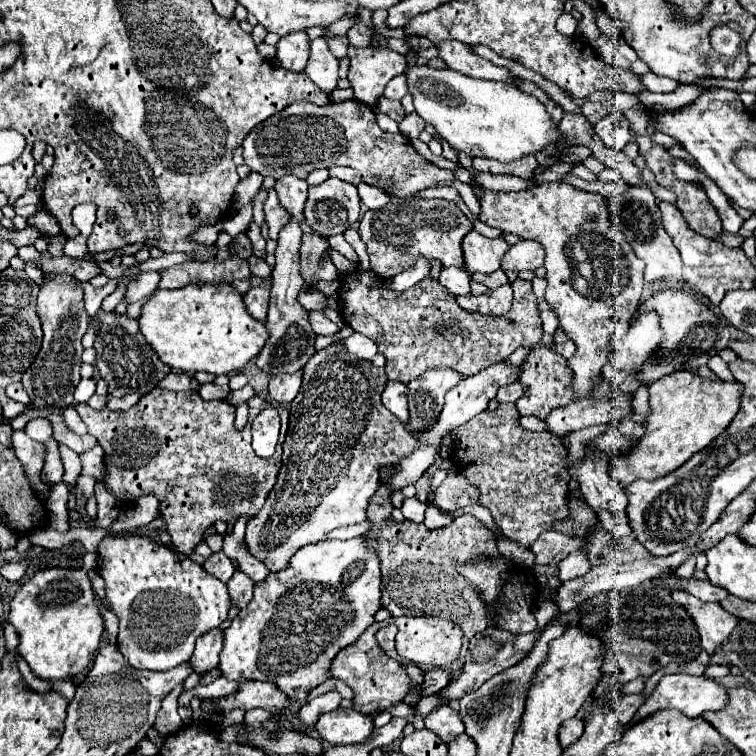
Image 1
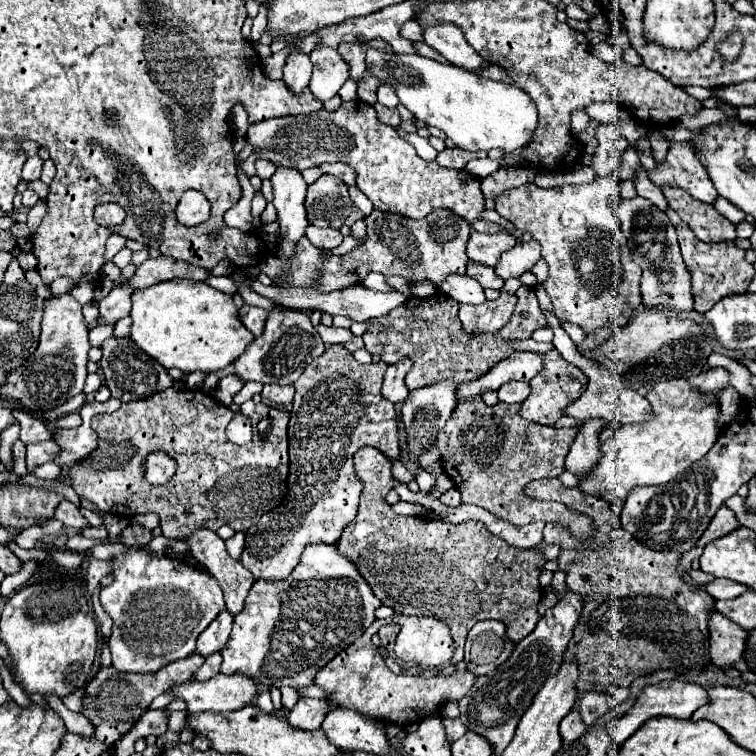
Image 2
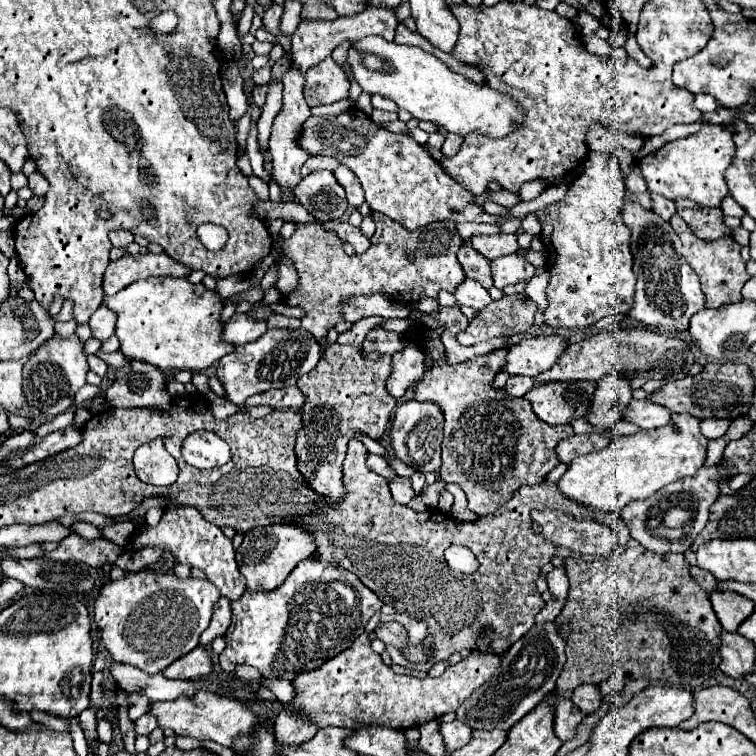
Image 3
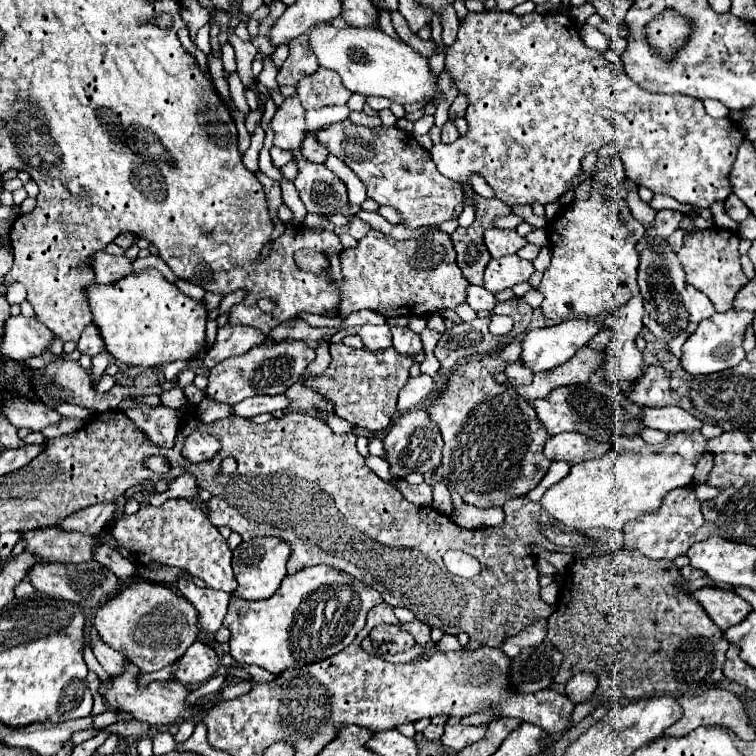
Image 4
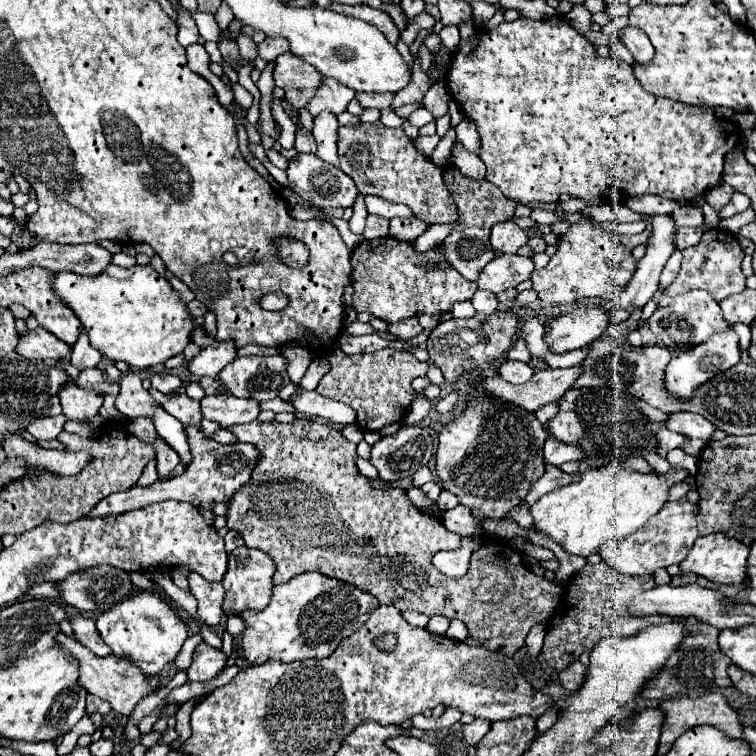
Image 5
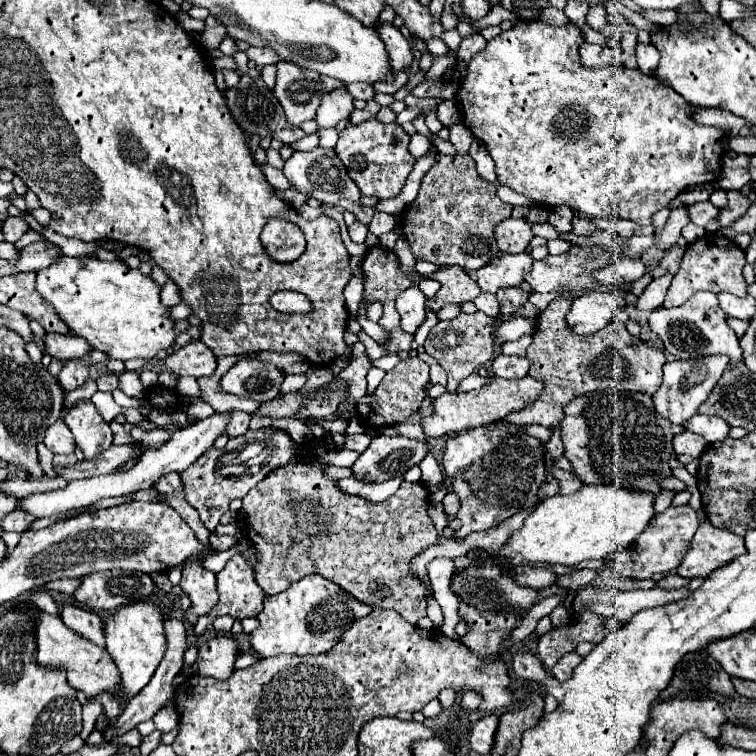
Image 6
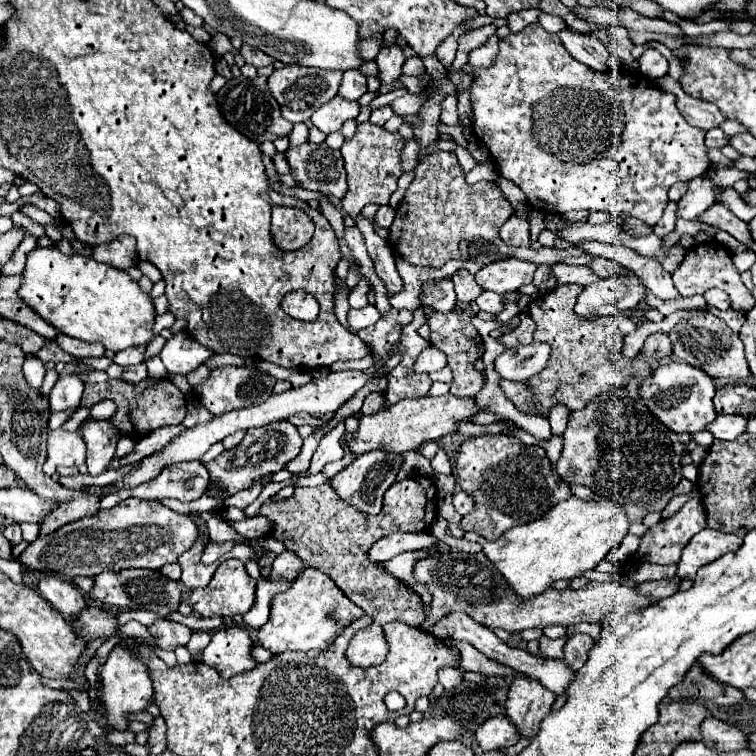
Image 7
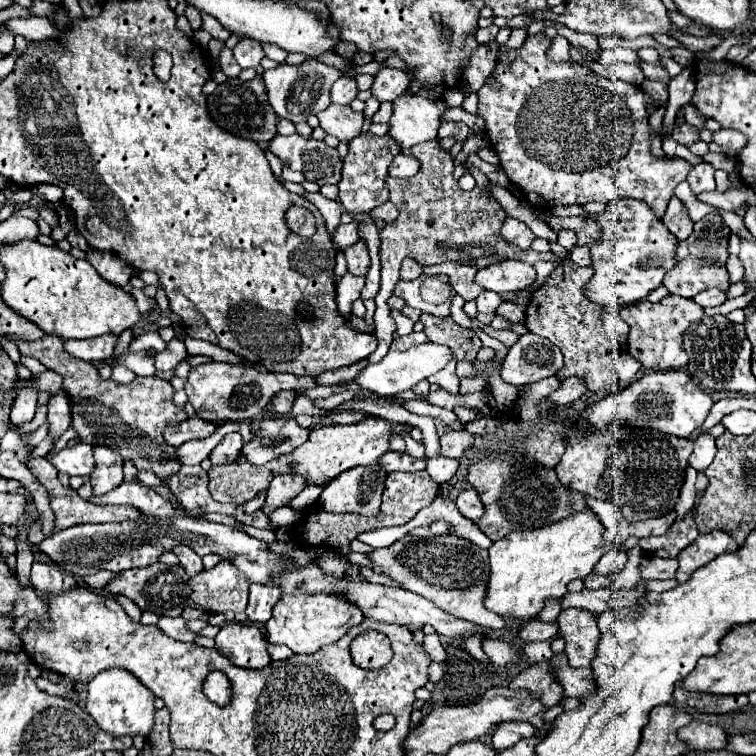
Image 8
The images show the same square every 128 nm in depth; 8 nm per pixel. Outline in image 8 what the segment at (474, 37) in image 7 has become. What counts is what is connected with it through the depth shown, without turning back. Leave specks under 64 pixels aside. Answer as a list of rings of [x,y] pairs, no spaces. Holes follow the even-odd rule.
[[[488,26],[488,28],[480,28],[478,32],[476,32],[476,38],[478,38],[478,42],[480,44],[488,44],[488,42],[494,42],[496,40],[496,34],[498,34],[498,26]]]

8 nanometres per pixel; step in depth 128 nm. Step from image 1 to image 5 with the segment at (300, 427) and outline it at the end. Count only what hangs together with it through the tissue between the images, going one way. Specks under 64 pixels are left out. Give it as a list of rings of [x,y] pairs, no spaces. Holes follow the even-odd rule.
[[[334,346],[328,360],[332,368],[320,380],[316,392],[332,400],[346,402],[356,414],[356,424],[364,431],[378,431],[386,424],[400,422],[414,398],[412,380],[418,376],[426,376],[428,372],[428,364],[416,360],[412,352],[402,352],[394,348],[384,348],[374,354],[348,356],[338,346]],[[246,546],[232,550],[228,556],[228,570],[222,578],[222,584],[226,588],[222,612],[242,614],[246,610],[262,610],[272,596],[272,574],[274,574],[274,564],[268,556],[264,556],[264,552]]]

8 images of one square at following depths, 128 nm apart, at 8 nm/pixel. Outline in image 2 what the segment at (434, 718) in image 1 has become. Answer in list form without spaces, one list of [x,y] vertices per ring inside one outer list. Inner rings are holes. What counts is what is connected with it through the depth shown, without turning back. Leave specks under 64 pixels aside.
[[[444,718],[444,726],[446,726],[446,736],[448,736],[448,740],[450,740],[450,742],[454,742],[454,740],[462,738],[462,736],[464,736],[464,732],[468,730],[468,728],[458,720],[458,718],[454,718],[454,720]]]

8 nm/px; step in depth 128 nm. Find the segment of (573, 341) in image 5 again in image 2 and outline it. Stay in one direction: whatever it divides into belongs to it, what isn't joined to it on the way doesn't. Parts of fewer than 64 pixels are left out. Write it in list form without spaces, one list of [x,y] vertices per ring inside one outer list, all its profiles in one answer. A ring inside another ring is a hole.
[[[514,352],[510,358],[498,362],[486,376],[480,380],[458,386],[456,396],[468,398],[476,394],[484,394],[486,390],[498,390],[502,384],[510,380],[532,380],[544,368],[544,354],[538,352]]]

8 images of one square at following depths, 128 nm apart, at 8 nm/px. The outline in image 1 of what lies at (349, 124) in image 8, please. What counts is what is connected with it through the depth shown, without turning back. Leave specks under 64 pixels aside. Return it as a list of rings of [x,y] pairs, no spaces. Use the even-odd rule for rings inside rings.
[[[316,38],[310,44],[310,60],[308,68],[304,70],[306,76],[326,94],[330,94],[338,84],[338,58],[330,52],[324,38]]]

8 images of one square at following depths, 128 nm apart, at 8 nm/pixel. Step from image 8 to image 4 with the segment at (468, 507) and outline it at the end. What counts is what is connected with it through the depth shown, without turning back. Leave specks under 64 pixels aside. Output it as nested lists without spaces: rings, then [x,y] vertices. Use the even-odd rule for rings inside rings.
[[[444,482],[434,484],[434,498],[430,504],[434,510],[438,510],[440,514],[450,514],[452,512],[452,500],[450,500],[450,490]]]

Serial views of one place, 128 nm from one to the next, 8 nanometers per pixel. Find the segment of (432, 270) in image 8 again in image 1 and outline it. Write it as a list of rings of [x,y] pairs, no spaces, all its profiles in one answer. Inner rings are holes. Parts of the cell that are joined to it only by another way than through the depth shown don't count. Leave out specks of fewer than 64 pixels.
[[[418,200],[416,204],[400,204],[390,202],[384,208],[368,210],[360,222],[360,236],[366,244],[370,266],[378,276],[392,278],[424,256],[430,264],[434,260],[442,262],[442,268],[462,268],[464,270],[464,256],[462,256],[462,238],[472,230],[472,222],[466,218],[464,212],[450,200]]]

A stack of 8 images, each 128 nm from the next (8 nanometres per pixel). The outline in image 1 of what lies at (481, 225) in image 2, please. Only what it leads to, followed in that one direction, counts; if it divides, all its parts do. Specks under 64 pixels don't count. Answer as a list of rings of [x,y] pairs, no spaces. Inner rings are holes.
[[[436,187],[429,188],[423,191],[418,192],[416,194],[416,198],[412,198],[412,200],[408,200],[407,203],[411,204],[415,200],[420,199],[432,199],[432,198],[441,198],[450,200],[456,203],[456,205],[464,212],[464,214],[468,217],[471,222],[478,220],[478,216],[473,214],[465,205],[463,199],[459,195],[458,191],[452,187]]]

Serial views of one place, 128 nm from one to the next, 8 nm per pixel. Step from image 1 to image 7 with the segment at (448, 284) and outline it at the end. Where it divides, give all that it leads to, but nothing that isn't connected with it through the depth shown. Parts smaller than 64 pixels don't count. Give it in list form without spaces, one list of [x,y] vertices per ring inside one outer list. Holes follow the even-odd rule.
[[[484,290],[478,298],[476,298],[476,304],[480,310],[484,312],[490,312],[490,314],[500,314],[504,310],[504,298],[496,292],[488,292]]]

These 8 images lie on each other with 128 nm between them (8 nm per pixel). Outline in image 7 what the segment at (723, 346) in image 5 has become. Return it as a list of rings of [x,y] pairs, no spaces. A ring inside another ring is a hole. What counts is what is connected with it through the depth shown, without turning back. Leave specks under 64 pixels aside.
[[[670,362],[658,366],[658,370],[652,376],[644,378],[640,384],[640,398],[646,402],[648,410],[676,434],[702,432],[710,422],[716,420],[718,414],[712,402],[714,394],[714,380],[706,372],[700,372],[700,368],[692,368],[686,362]]]

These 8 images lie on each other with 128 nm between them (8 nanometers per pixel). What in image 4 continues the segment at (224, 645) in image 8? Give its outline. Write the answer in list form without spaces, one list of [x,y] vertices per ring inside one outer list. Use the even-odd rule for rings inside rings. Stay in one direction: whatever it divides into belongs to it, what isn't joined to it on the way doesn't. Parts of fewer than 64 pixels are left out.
[[[204,642],[192,644],[180,658],[176,678],[180,684],[202,684],[218,670],[218,654]]]

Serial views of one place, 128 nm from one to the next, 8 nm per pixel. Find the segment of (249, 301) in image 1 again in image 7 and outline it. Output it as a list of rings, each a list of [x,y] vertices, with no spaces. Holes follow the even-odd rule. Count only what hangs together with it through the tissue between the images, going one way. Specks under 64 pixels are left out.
[[[176,332],[160,352],[160,358],[170,374],[188,374],[198,368],[204,360],[208,360],[214,352],[196,344],[188,332]]]

